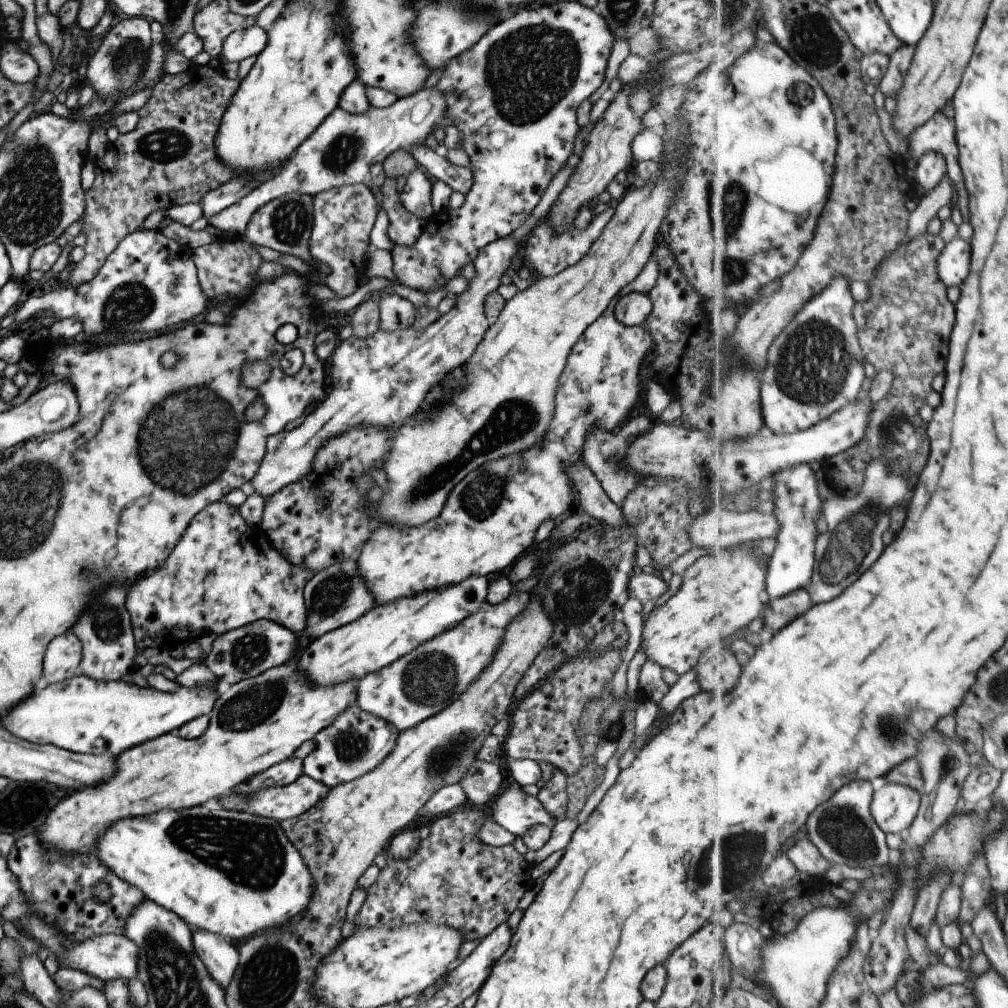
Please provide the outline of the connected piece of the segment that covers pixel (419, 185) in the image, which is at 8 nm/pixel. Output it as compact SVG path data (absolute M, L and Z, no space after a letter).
M418 168L408 176L406 184L399 193L400 202L406 210L412 214L428 220L432 215L436 214L432 208L432 187L428 176L422 168Z

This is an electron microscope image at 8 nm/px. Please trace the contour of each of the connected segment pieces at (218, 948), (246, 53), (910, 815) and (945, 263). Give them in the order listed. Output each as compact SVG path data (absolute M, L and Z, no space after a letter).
M188 929L193 948L198 952L202 962L206 964L212 980L226 990L238 968L239 952L232 946L231 942L224 940L218 934L206 932L206 930Z
M257 25L232 32L224 44L222 54L218 57L221 64L242 62L245 58L257 58L268 44L268 32Z
M887 783L876 792L873 814L877 822L890 834L905 836L918 820L923 794L902 783Z
M958 238L946 245L939 263L942 280L949 287L960 286L970 276L972 246L968 240Z

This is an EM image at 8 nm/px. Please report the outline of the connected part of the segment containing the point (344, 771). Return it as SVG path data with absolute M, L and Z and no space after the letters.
M353 703L344 712L340 712L340 716L334 718L330 726L316 734L314 750L303 760L303 774L330 789L352 782L382 764L382 760L396 748L398 735L398 730L390 726L384 718L378 718Z

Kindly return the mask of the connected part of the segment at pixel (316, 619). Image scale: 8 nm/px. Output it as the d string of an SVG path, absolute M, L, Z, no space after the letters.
M352 559L344 560L340 564L332 564L326 570L314 574L306 583L303 590L306 607L306 628L302 632L294 632L296 638L298 638L298 644L300 644L300 656L302 656L306 645L315 638L320 638L331 630L351 623L375 607L374 596L366 588L366 584L364 584L364 580L358 572L356 562L357 560Z

